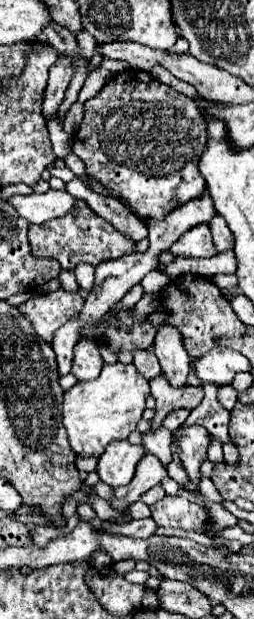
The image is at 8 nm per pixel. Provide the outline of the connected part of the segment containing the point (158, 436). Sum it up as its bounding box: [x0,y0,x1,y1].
[144,427,172,467]

